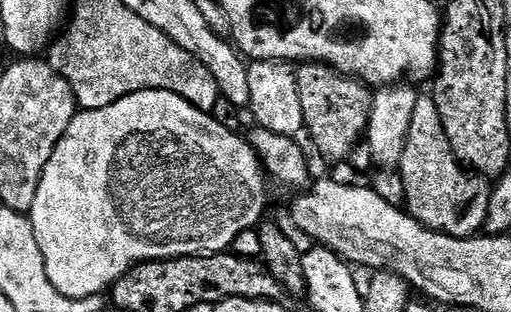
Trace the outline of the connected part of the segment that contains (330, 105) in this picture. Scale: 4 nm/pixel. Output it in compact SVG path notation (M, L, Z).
M303 62L294 71L296 76L296 92L300 94L300 109L304 112L304 130L314 141L314 146L327 158L331 164L342 164L353 152L354 145L363 141L369 124L372 94L357 78L339 74L331 66L324 66L321 62Z

